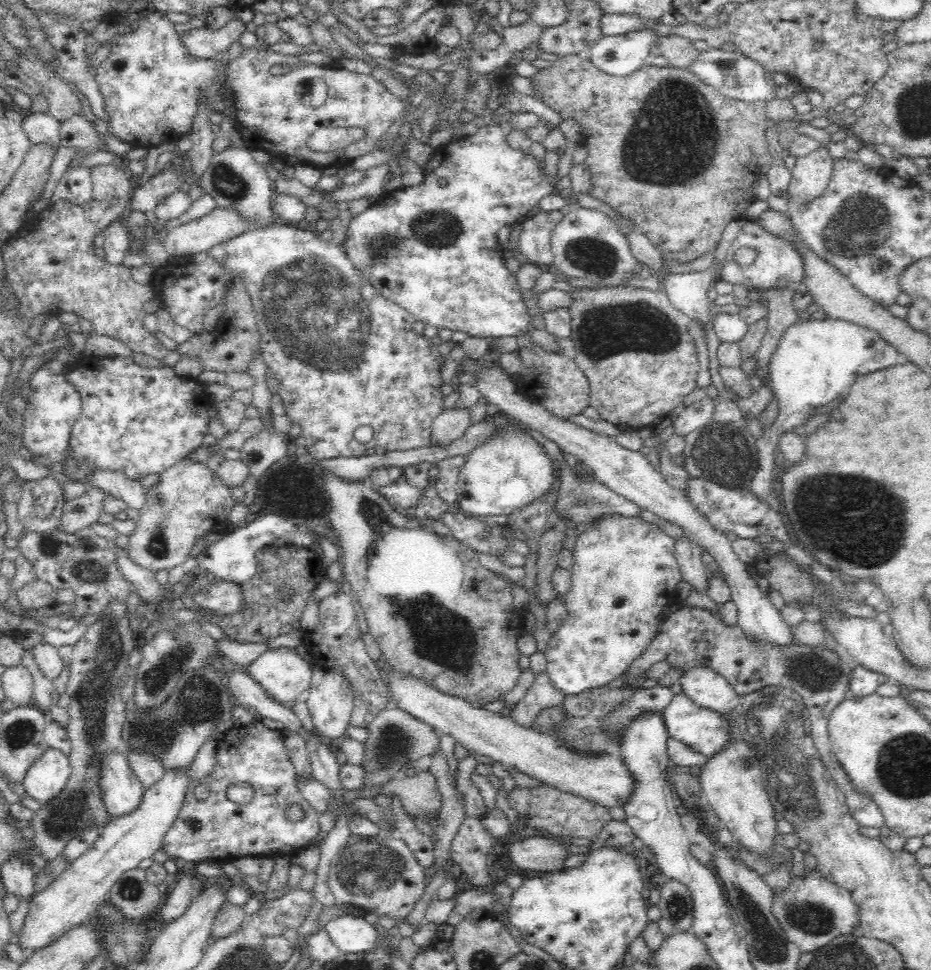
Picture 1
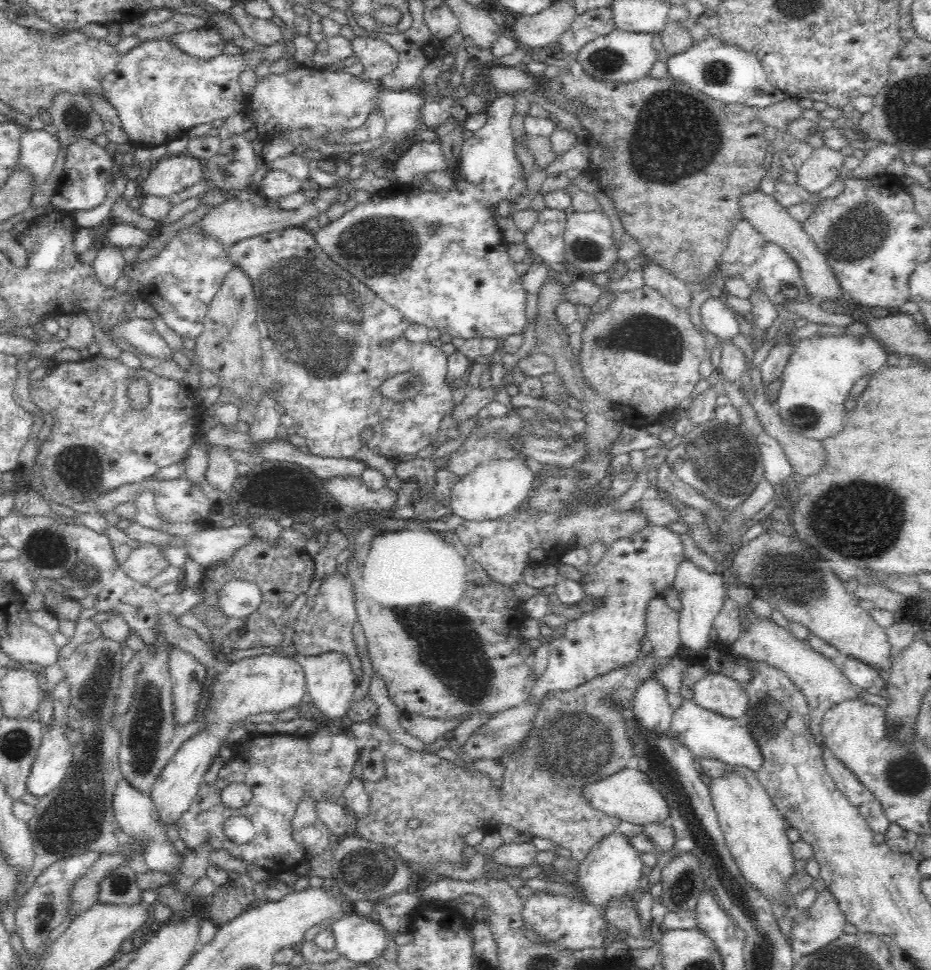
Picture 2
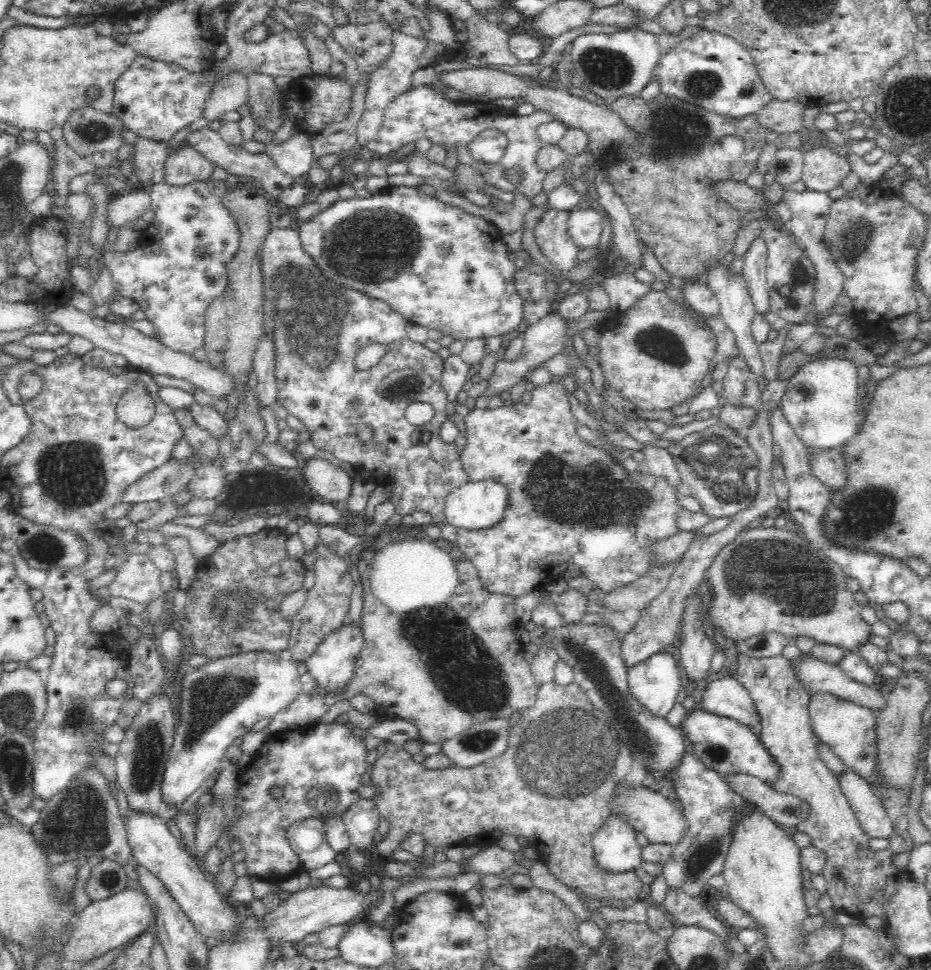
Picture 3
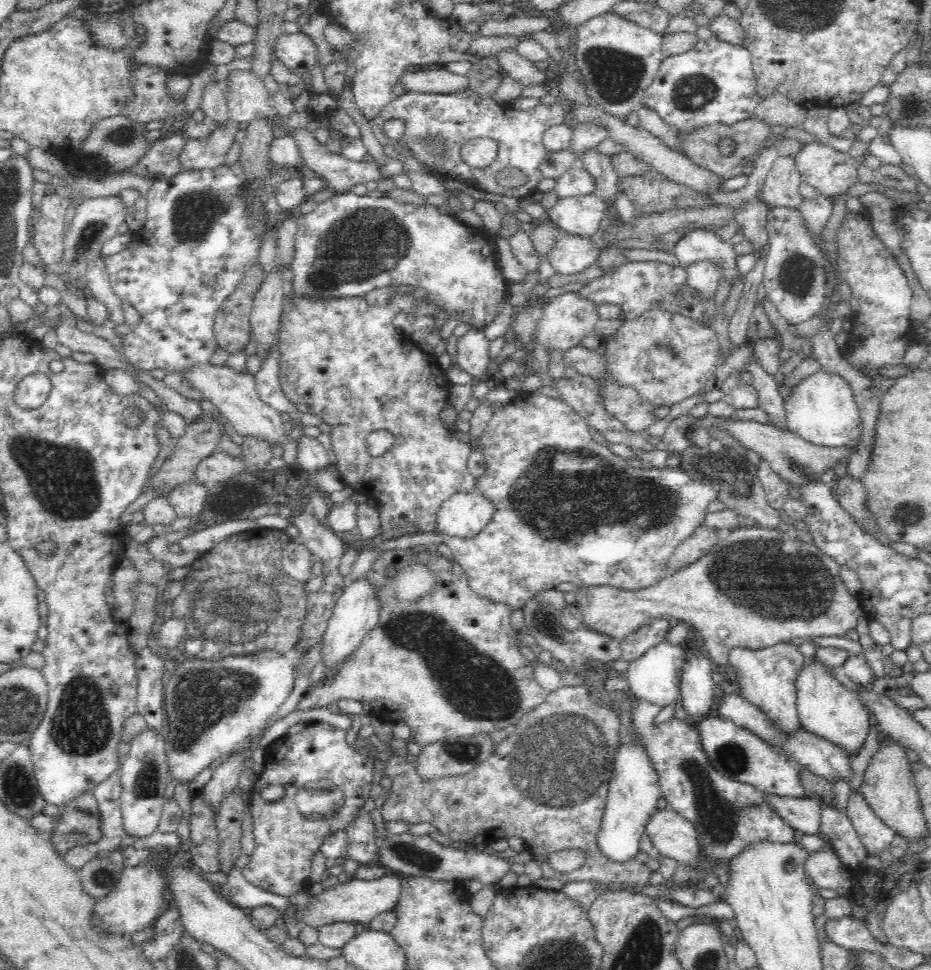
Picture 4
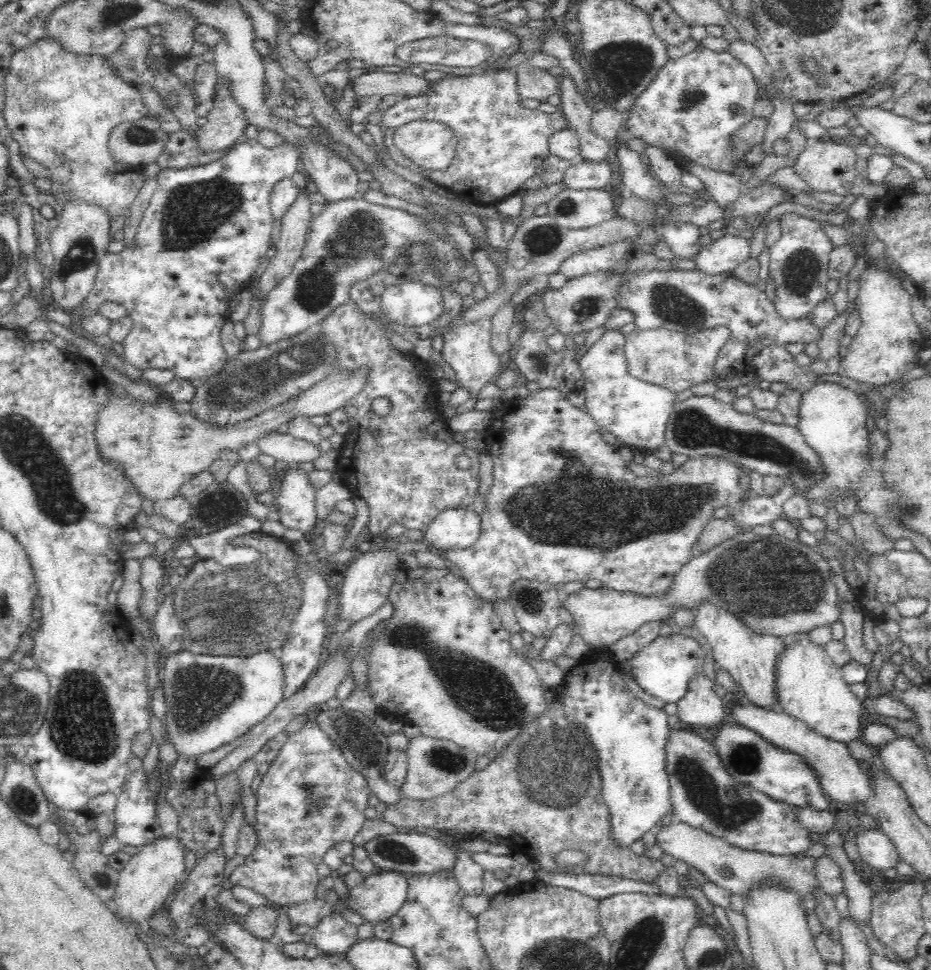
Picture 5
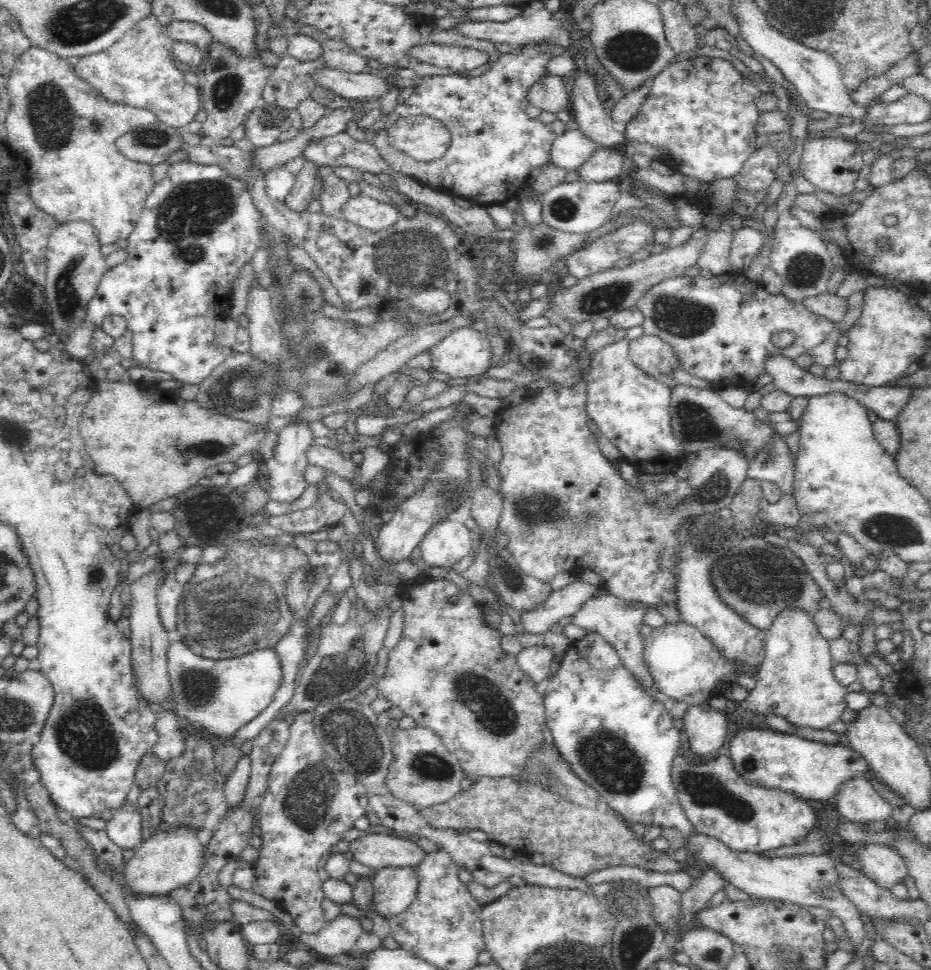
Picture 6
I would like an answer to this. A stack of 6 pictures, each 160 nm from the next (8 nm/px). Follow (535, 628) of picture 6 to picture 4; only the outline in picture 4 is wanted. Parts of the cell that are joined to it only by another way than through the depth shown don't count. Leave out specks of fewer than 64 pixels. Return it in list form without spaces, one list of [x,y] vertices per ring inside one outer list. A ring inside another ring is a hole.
[[[760,525],[750,526],[748,528],[740,528],[738,526],[726,531],[722,535],[721,540],[715,544],[708,554],[702,556],[700,560],[694,562],[694,564],[684,566],[684,568],[678,570],[676,574],[664,577],[652,586],[647,586],[640,590],[620,590],[616,588],[613,589],[610,586],[585,586],[579,587],[575,595],[575,602],[580,608],[580,611],[584,614],[584,630],[587,626],[590,626],[591,628],[598,629],[598,631],[602,631],[602,633],[606,631],[606,633],[618,640],[622,640],[633,630],[640,628],[642,624],[646,624],[646,622],[650,622],[650,620],[660,618],[661,616],[671,616],[674,623],[680,621],[688,623],[693,629],[696,629],[703,638],[704,646],[710,653],[712,664],[715,665],[714,668],[724,667],[727,664],[730,650],[738,648],[738,646],[742,648],[762,649],[768,646],[776,646],[776,644],[782,642],[789,642],[793,639],[800,640],[802,638],[816,639],[817,637],[846,636],[848,632],[852,632],[852,630],[856,628],[858,618],[864,614],[858,595],[850,594],[848,588],[846,588],[846,584],[842,581],[840,577],[840,565],[834,558],[823,554],[822,550],[819,550],[813,543],[806,544],[806,542],[799,540],[798,537],[790,535],[789,532],[784,533],[776,530],[776,528],[770,530],[768,527],[762,527]]]

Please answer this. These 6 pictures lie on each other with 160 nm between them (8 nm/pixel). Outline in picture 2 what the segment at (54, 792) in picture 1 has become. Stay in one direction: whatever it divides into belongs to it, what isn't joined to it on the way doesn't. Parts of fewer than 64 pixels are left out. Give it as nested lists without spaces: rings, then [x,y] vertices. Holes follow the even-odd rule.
[[[60,680],[58,684],[53,687],[52,690],[52,702],[53,702],[53,716],[54,720],[49,726],[44,738],[42,738],[42,744],[40,745],[39,752],[36,760],[32,764],[31,771],[29,772],[26,784],[27,792],[38,796],[38,798],[51,796],[51,792],[64,780],[68,767],[72,762],[72,744],[64,737],[64,732],[68,730],[68,717],[66,716],[66,708],[68,708],[69,702],[69,688],[65,683],[65,680]]]

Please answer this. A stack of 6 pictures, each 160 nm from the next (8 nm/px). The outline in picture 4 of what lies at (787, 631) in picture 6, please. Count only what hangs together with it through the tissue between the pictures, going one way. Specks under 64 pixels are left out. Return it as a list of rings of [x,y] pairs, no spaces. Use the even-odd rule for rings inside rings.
[[[815,657],[806,658],[802,672],[796,680],[796,686],[797,711],[804,730],[831,742],[848,758],[858,756],[868,738],[873,718],[871,712],[856,698],[856,693],[849,691],[849,687],[845,687],[836,677],[830,675],[828,668],[819,663]]]

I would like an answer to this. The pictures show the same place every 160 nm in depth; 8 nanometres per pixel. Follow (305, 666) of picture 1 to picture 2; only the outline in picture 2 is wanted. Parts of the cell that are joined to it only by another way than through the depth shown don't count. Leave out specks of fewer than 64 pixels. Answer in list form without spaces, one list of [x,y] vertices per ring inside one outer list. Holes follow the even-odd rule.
[[[282,653],[245,657],[229,663],[226,672],[215,674],[210,682],[208,709],[202,714],[202,720],[206,721],[206,730],[192,736],[180,746],[149,792],[161,826],[167,831],[189,809],[198,787],[204,782],[204,774],[218,756],[220,747],[226,743],[226,736],[231,728],[236,724],[243,724],[244,718],[250,715],[277,713],[300,706],[306,690],[302,665],[294,657]]]

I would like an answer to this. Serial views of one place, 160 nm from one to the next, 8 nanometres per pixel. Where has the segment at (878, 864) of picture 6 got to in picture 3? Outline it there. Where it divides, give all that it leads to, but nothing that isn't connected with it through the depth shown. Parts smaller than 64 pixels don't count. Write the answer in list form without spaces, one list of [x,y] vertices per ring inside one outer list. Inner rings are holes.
[[[850,769],[841,770],[837,777],[866,835],[888,839],[893,831],[893,815],[884,808],[869,782]]]

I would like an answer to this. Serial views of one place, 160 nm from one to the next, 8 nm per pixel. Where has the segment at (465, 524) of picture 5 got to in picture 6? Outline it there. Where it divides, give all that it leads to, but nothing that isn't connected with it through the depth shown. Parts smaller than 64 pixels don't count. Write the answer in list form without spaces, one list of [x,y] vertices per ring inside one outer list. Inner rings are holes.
[[[446,519],[446,522],[440,522],[431,529],[432,530],[424,536],[419,546],[420,552],[422,553],[421,567],[424,571],[435,566],[451,568],[460,558],[465,558],[466,554],[470,553],[474,537],[465,524],[459,524]]]

